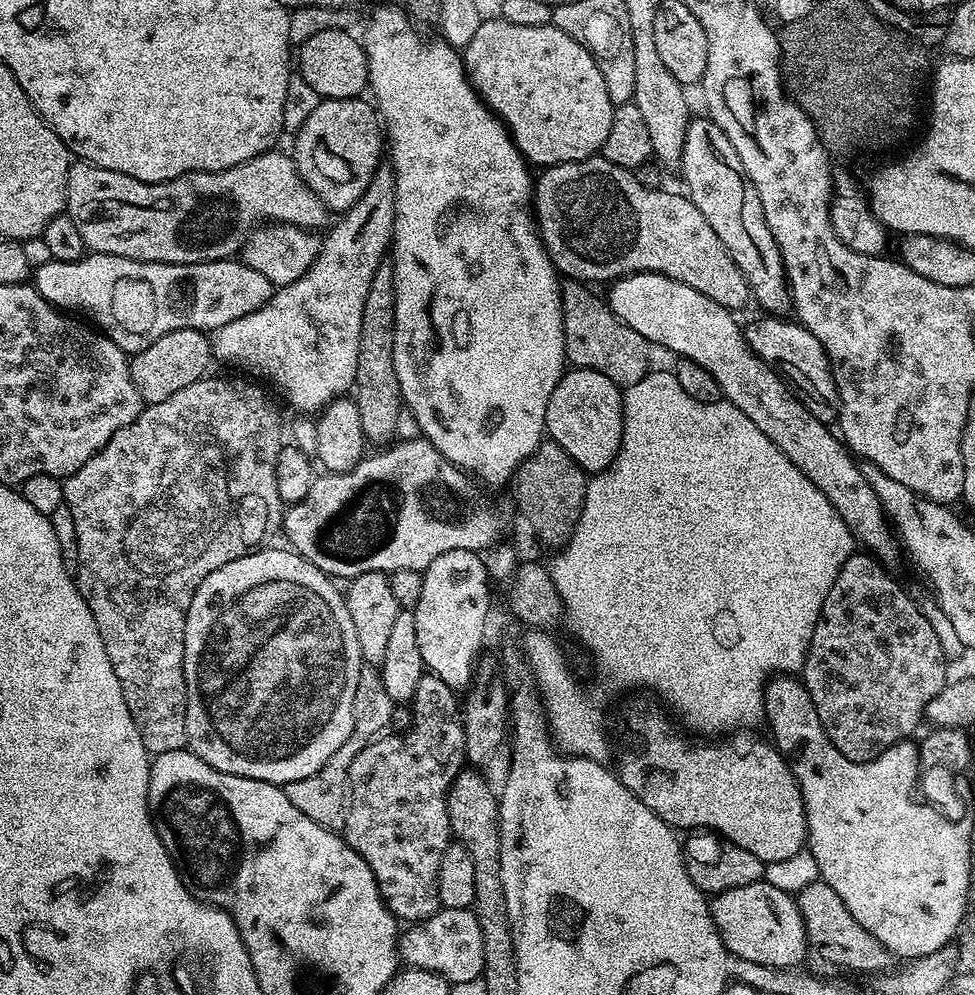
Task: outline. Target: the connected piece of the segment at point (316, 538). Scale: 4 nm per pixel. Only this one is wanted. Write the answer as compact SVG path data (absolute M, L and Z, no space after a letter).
M423 438L401 440L388 447L392 446L393 448L388 448L385 452L378 453L377 456L365 455L364 459L358 462L358 466L354 466L349 472L330 472L317 475L313 479L310 491L306 493L306 498L302 498L302 502L297 504L287 505L282 532L283 535L288 535L289 542L287 541L287 543L290 545L291 551L298 553L302 558L306 558L314 566L318 566L318 570L322 570L330 577L336 575L354 577L367 572L391 574L398 570L414 570L423 573L424 569L430 566L430 562L438 554L446 554L450 550L470 550L479 553L480 548L484 548L483 550L491 549L503 537L500 535L504 532L504 516L480 493L482 491L481 485L464 469L454 466L449 460L442 458L442 454L438 454L438 450L429 440Z

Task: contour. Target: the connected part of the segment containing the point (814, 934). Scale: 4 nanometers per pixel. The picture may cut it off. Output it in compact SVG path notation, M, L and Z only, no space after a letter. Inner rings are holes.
M818 879L803 888L796 896L796 905L808 931L809 949L813 953L817 952L826 963L833 964L836 968L845 968L848 972L872 972L871 974L884 974L893 967L892 953L870 934L870 930L866 930L854 919L854 914L846 910L846 902L842 902L842 898L838 898L838 894L834 894L834 890L830 890L830 886L823 880Z

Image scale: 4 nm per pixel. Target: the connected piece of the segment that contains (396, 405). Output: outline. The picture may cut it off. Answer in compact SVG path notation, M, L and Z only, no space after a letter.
M380 264L378 270L374 270L374 282L370 282L370 290L366 293L366 306L362 306L362 334L358 342L354 399L358 406L358 416L362 418L364 438L368 442L391 441L396 435L398 414L404 407L398 374L394 374L394 278L392 264Z

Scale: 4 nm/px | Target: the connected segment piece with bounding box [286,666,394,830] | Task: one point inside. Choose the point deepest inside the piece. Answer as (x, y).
(324, 797)

